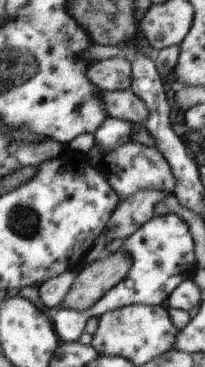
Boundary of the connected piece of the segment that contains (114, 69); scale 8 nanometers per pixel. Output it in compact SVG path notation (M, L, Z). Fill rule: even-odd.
M125 57L91 61L89 79L102 91L128 91L133 85L133 64Z

